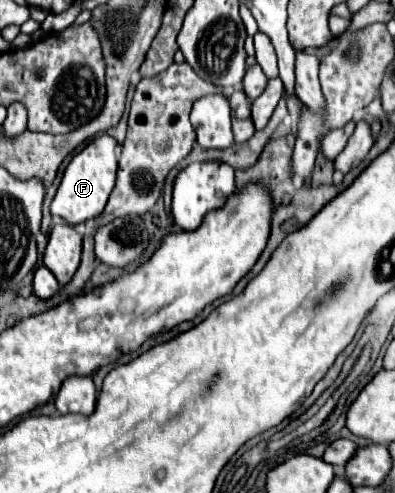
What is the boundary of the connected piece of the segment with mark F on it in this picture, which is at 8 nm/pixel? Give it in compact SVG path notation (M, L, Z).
M101 134L95 140L91 140L79 154L75 154L73 160L69 162L63 180L57 188L57 194L51 202L51 214L61 216L71 226L97 218L103 212L109 194L115 186L115 174L117 174L117 140L107 134Z

